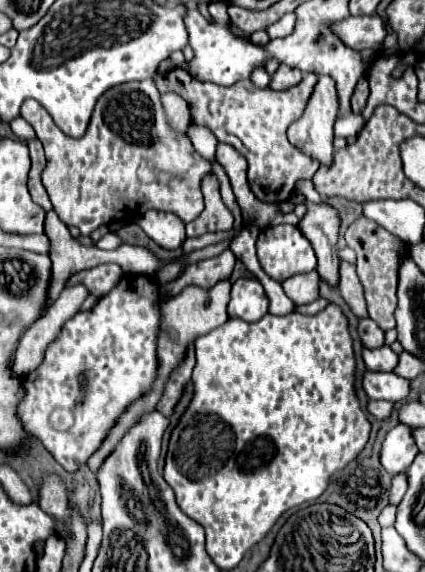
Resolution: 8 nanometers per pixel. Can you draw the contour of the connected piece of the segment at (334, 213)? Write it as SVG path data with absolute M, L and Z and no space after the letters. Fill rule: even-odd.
M294 192L290 202L306 206L306 214L300 220L298 228L314 246L314 252L318 258L316 270L318 270L320 278L324 278L328 284L336 286L338 266L340 266L338 248L336 248L338 230L340 230L338 210L332 204L328 204L326 200L322 200L320 204L314 204L314 202L306 200L306 196L300 192Z

